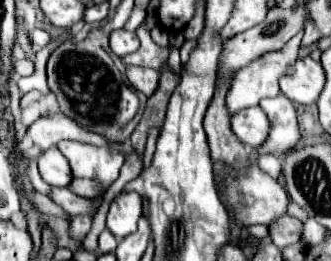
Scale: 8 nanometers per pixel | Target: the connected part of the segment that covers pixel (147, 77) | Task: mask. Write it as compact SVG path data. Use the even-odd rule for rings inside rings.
M127 67L127 79L137 91L145 93L147 97L151 97L155 93L155 89L159 87L159 71L155 71L155 69Z

